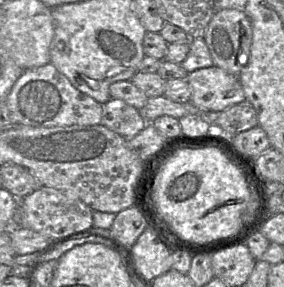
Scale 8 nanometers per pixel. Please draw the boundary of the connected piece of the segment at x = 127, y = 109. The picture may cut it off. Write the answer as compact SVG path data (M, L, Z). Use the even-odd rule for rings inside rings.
M111 98L103 104L101 124L130 139L138 134L147 122L137 108L121 99Z

